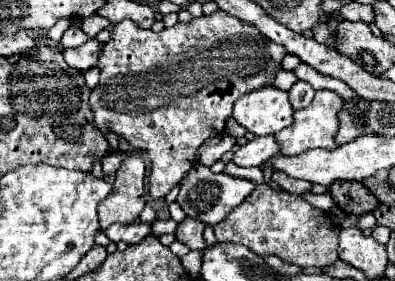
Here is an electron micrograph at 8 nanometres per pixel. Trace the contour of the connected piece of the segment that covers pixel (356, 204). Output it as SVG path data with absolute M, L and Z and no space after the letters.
M339 181L339 183L333 183L329 187L329 193L333 195L335 203L345 213L365 215L365 213L373 213L375 207L379 205L377 197L363 183L355 183L355 181Z

